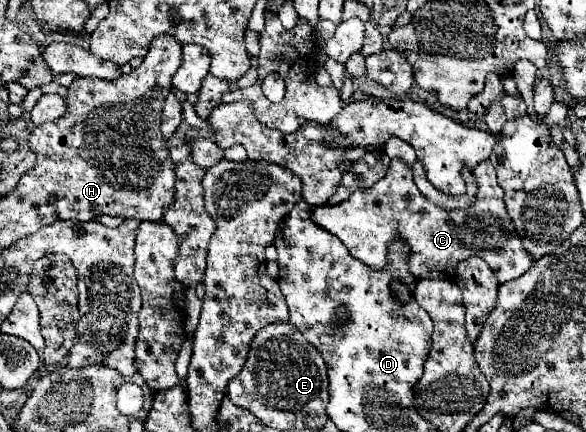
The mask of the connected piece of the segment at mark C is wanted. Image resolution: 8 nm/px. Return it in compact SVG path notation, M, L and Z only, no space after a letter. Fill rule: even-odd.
M392 160L388 174L370 188L356 190L340 204L322 204L310 208L314 224L332 232L348 248L348 252L372 268L384 268L388 244L396 238L408 242L410 270L416 278L454 278L460 260L480 256L496 272L500 282L508 282L524 274L534 260L522 248L512 220L506 214L504 192L496 182L494 166L486 160L474 170L478 184L476 202L466 210L446 212L426 200L414 186L412 168L402 160Z

